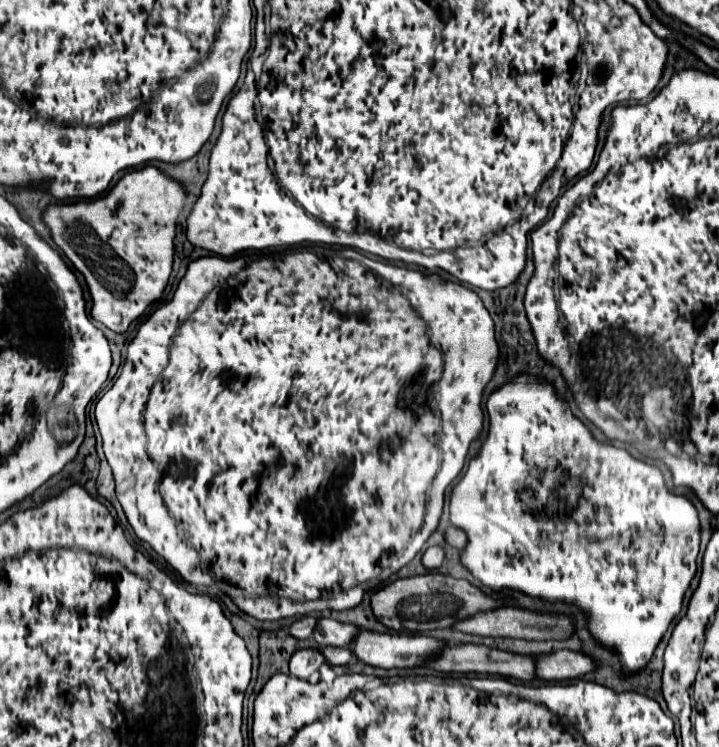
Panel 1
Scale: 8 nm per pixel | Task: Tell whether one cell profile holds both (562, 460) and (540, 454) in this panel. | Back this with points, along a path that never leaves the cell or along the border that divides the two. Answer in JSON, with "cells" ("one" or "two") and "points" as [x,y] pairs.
{"cells":"one","points":[[544,452]]}

